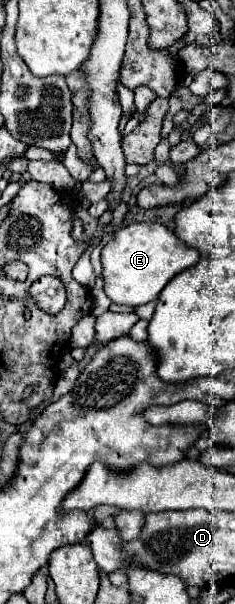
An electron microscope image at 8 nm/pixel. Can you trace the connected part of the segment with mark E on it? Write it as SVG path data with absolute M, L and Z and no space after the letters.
M135 222L115 232L115 238L101 250L103 264L103 290L115 304L141 306L157 300L165 284L179 272L195 266L201 260L197 248L181 242L175 232L167 230L159 222Z

